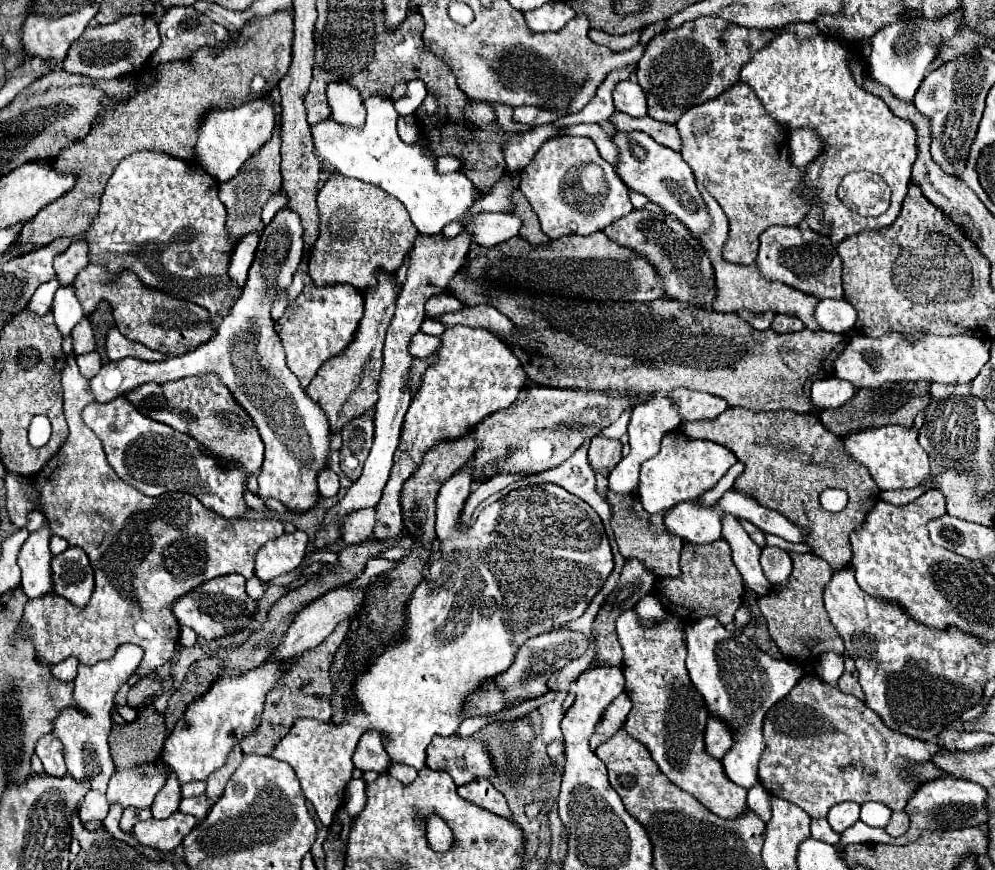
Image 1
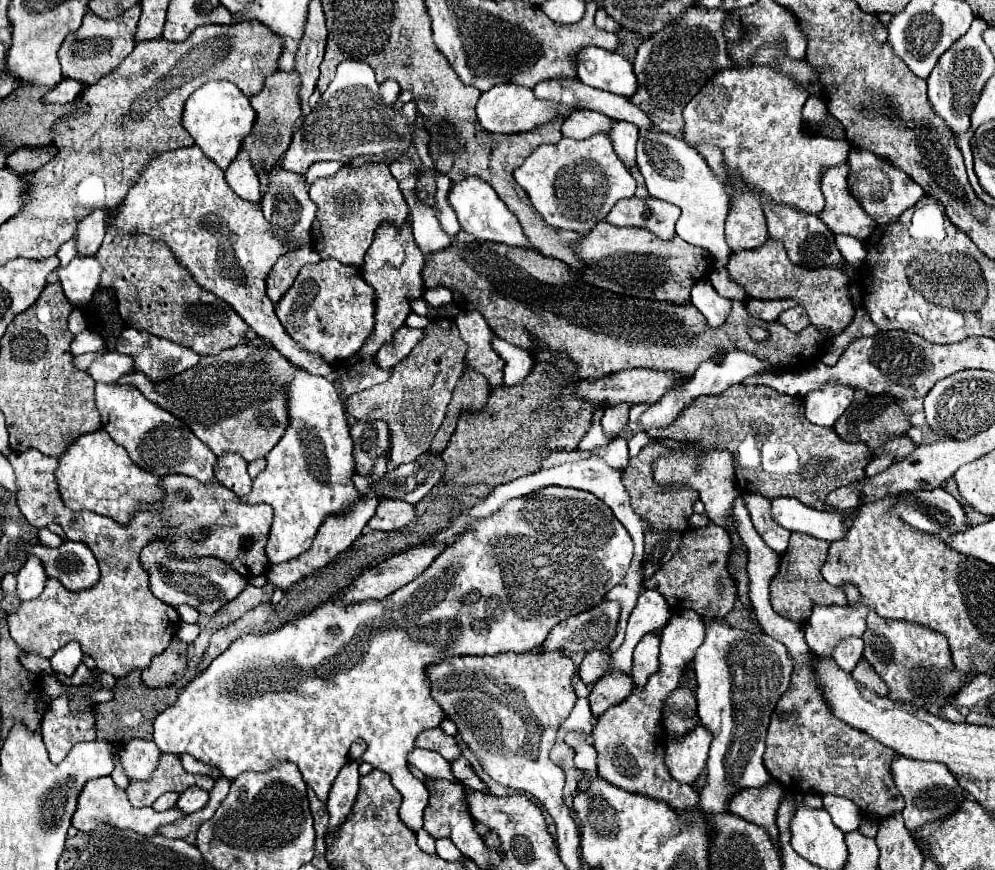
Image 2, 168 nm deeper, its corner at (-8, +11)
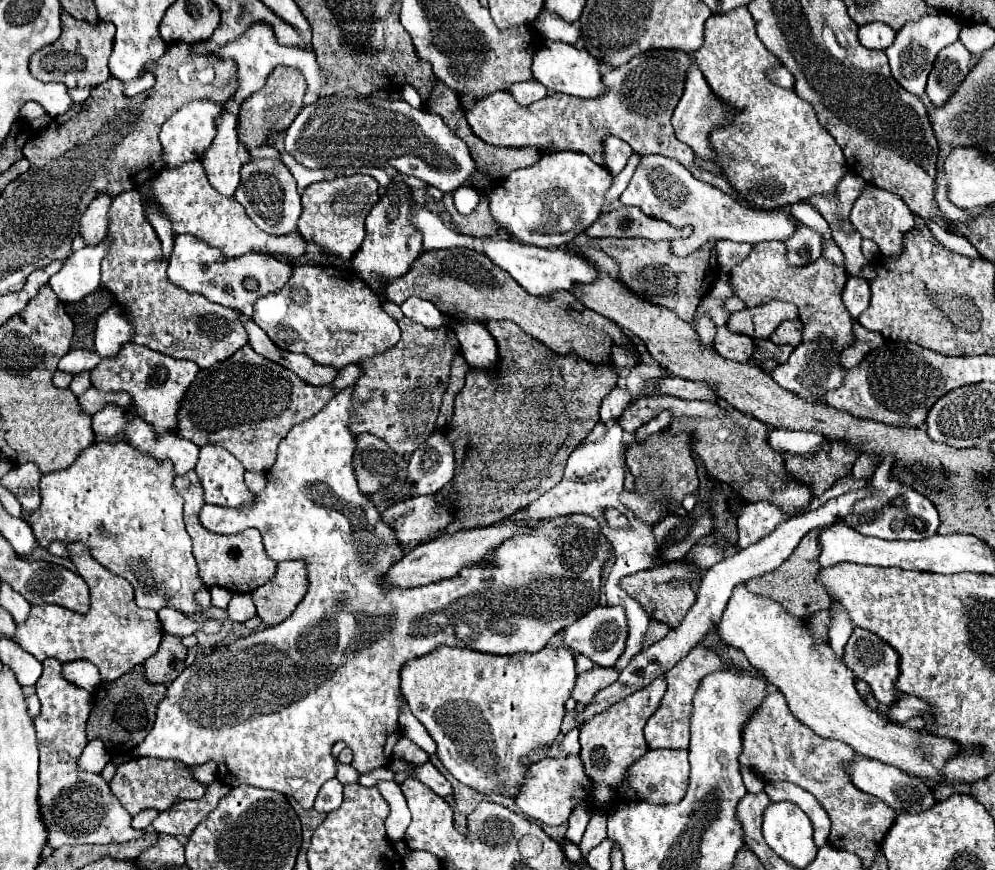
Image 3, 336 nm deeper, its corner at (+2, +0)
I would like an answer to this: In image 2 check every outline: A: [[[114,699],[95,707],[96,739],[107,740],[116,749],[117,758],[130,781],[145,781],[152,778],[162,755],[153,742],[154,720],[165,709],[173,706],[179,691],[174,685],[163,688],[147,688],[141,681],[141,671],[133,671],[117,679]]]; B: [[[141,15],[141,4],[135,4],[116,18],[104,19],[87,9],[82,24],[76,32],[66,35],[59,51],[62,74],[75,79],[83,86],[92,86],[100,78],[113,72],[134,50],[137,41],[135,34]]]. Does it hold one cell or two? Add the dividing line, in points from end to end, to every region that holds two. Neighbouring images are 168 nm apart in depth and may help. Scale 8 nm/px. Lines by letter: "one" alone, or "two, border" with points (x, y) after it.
A: two, border (152, 741), (135, 738), (115, 748)
B: one

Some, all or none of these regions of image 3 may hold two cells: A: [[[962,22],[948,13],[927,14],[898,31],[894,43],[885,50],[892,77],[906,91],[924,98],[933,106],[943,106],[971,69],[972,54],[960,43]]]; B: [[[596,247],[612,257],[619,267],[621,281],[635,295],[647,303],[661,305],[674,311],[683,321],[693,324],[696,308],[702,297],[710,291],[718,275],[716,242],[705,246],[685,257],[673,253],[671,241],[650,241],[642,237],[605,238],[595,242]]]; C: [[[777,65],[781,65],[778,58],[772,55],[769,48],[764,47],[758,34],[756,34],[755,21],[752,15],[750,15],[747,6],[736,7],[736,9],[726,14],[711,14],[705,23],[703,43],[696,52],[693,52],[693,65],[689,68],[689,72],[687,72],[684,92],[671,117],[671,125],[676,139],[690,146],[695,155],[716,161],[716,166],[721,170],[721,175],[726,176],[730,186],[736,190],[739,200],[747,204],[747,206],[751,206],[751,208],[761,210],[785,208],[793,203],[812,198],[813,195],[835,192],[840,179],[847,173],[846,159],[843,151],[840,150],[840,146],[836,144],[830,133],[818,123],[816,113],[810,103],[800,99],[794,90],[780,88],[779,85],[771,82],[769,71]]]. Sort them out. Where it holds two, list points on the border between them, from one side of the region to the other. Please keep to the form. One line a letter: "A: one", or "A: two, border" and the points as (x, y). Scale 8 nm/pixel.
A: two, border (958, 40), (946, 45), (936, 55), (926, 77), (925, 96)
B: one
C: two, border (693, 65), (709, 88), (732, 110), (731, 118), (715, 126), (707, 136), (716, 160)

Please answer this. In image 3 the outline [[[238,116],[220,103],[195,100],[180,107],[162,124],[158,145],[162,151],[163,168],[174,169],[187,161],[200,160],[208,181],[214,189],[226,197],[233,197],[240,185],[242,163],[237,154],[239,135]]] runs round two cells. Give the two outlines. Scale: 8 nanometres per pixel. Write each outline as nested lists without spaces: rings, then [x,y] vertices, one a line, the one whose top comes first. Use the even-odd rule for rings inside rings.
[[[195,100],[180,107],[174,115],[162,124],[158,145],[162,151],[163,168],[174,169],[187,161],[199,160],[216,136],[218,115],[222,114],[223,104],[210,100]]]
[[[223,106],[216,124],[213,143],[199,160],[214,189],[226,197],[233,197],[234,191],[240,185],[240,168],[243,165],[237,154],[240,145],[237,133],[238,116]]]

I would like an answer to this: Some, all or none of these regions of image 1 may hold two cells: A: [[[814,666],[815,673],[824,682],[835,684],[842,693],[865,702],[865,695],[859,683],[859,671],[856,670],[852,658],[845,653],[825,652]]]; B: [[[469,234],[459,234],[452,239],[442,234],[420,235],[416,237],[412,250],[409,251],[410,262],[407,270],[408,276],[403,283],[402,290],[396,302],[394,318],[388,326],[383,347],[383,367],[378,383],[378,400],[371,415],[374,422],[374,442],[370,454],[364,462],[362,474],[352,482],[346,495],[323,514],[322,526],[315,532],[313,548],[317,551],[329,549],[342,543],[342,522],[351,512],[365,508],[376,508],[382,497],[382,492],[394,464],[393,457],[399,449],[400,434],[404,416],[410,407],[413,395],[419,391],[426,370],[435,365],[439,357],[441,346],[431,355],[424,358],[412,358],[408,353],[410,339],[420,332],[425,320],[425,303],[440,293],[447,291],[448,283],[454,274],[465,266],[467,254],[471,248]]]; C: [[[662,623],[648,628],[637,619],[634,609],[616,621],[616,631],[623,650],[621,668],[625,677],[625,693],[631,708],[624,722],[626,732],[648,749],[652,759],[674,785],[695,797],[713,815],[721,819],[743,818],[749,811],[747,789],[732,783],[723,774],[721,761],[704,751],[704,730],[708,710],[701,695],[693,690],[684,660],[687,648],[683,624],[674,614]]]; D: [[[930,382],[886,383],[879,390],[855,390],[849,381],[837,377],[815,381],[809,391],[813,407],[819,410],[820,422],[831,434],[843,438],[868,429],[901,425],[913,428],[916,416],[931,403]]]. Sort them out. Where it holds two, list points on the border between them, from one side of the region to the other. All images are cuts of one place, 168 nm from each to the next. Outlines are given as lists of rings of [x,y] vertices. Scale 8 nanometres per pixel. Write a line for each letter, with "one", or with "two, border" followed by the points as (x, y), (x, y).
A: two, border (846, 655), (844, 657), (843, 672), (837, 679), (836, 684)
B: two, border (412, 358), (408, 367), (407, 377), (407, 387), (412, 395)
C: one
D: two, border (855, 390), (853, 395), (842, 406), (819, 412)

